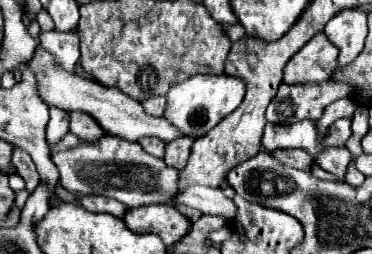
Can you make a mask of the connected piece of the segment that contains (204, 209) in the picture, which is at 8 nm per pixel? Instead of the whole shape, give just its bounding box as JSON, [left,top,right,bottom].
[171,187,235,225]

